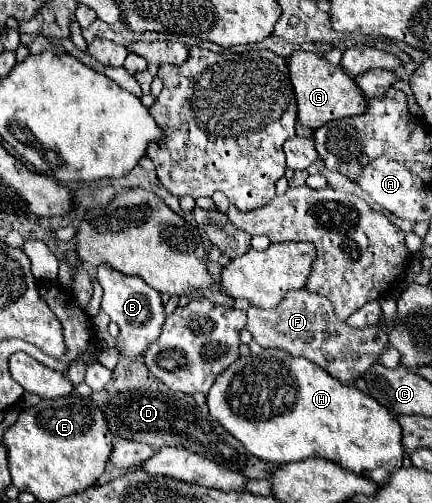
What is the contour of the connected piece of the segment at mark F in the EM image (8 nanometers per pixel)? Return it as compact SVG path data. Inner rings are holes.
M307 289L289 291L279 307L261 309L251 305L247 311L247 331L265 349L283 349L291 355L305 357L339 379L343 385L355 385L355 379L363 379L369 367L377 365L383 351L389 349L389 335L381 327L349 327L337 319L333 305L323 295Z

